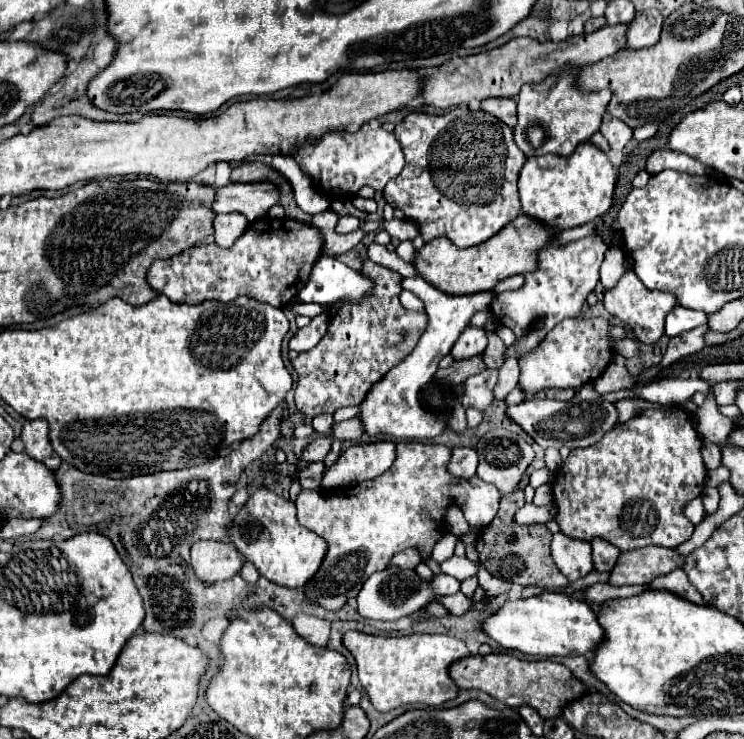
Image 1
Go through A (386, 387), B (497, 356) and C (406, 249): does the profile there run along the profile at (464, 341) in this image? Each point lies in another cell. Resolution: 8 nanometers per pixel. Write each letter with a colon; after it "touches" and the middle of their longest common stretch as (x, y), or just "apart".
A: touches (457, 338)
B: touches (487, 342)
C: apart

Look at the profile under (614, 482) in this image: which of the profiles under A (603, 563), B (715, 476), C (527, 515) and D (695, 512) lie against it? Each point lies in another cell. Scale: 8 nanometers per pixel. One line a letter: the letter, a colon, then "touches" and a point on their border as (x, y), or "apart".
A: touches (607, 542)
B: touches (705, 477)
C: touches (554, 509)
D: touches (685, 515)

